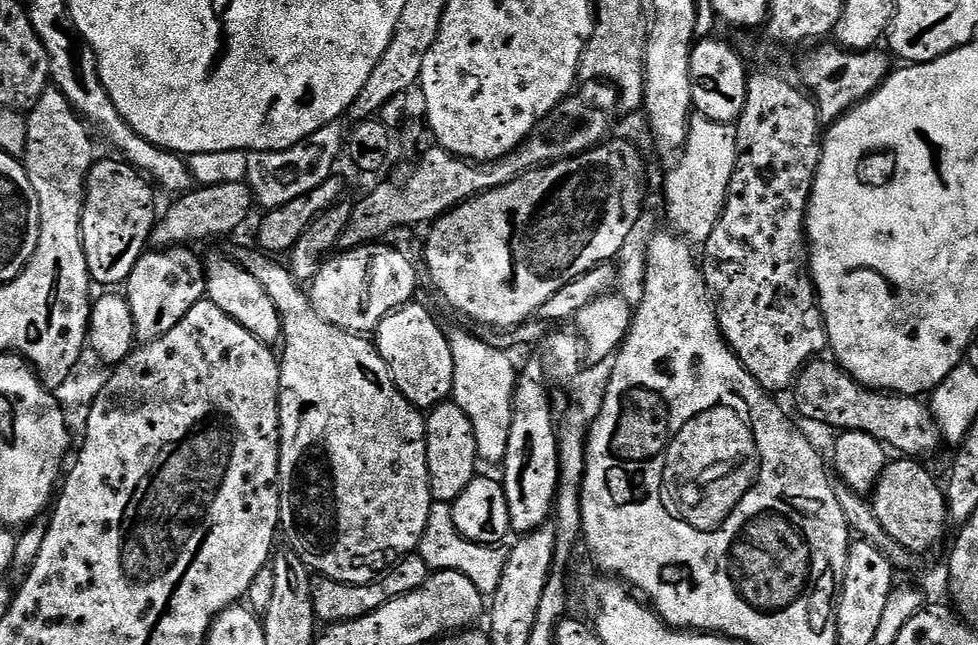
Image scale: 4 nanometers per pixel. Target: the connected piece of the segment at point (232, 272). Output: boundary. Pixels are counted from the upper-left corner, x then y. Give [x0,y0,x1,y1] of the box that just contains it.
[204,252,282,346]

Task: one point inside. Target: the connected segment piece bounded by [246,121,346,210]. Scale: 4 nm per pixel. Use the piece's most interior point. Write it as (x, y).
(276, 178)

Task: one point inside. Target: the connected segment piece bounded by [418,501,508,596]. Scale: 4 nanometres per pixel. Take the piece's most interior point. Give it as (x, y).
(442, 547)

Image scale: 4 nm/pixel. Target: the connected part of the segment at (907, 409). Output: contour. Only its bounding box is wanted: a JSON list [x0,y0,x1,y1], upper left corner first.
[793,360,942,458]

